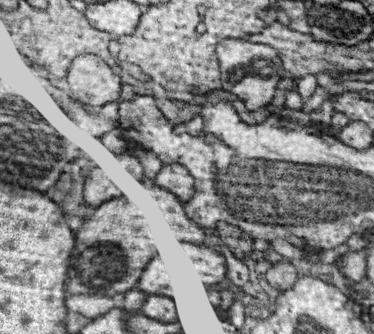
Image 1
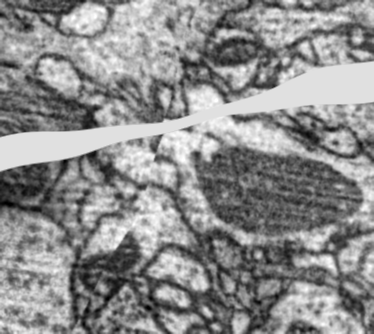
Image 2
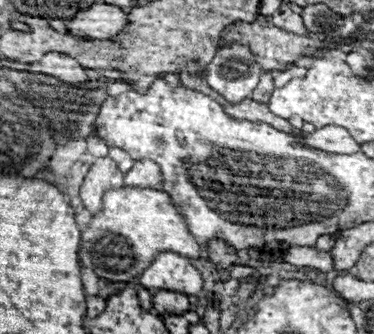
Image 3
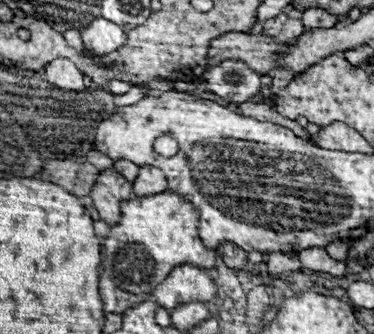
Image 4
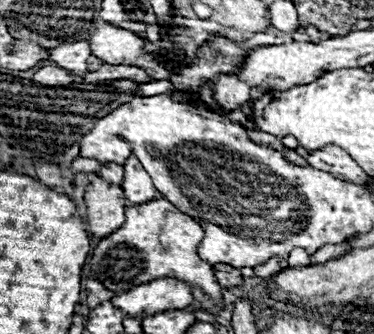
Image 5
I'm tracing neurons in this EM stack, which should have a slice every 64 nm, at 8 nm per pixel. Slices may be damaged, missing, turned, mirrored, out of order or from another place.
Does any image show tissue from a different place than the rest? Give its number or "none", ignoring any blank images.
none

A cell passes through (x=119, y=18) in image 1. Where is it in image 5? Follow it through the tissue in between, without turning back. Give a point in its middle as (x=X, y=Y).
(x=119, y=47)

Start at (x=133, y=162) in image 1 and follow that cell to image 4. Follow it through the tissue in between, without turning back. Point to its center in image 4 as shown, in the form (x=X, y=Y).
(x=111, y=190)

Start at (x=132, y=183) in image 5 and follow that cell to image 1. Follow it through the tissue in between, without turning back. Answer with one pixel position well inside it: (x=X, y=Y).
(x=173, y=178)

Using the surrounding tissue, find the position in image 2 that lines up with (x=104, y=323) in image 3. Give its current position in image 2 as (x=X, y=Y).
(x=105, y=318)

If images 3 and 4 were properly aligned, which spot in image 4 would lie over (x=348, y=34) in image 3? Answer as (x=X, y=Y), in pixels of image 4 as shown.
(x=345, y=33)

